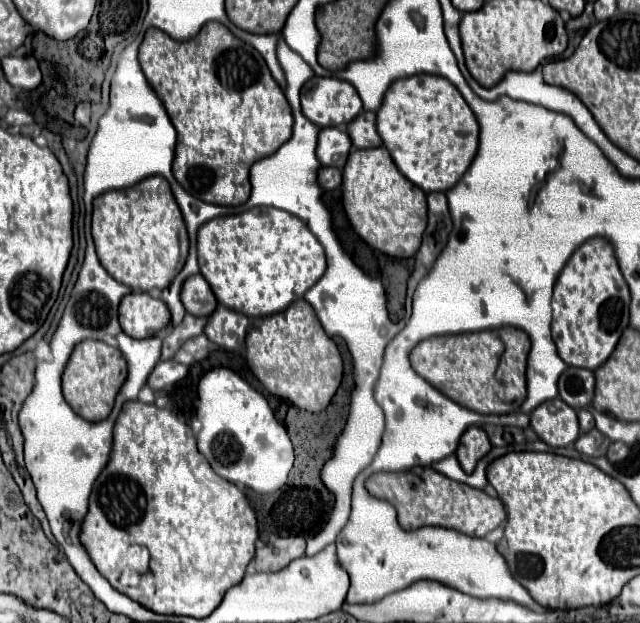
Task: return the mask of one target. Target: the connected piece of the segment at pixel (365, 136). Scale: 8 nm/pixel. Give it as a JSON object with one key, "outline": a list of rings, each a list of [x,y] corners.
{"outline":[[[365,111],[365,119],[363,113],[359,113],[349,125],[347,125],[347,133],[351,135],[353,147],[357,149],[369,149],[369,147],[381,147],[383,141],[377,133],[375,127],[375,113]]]}

